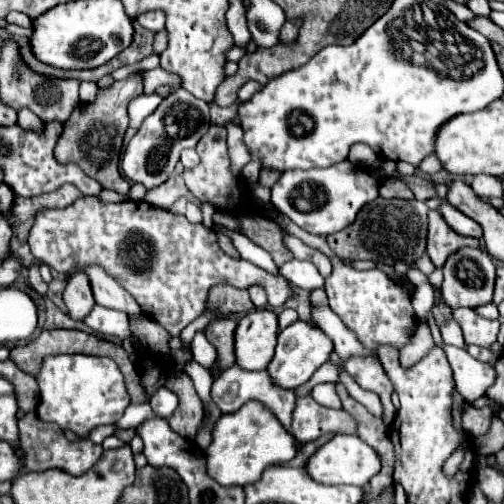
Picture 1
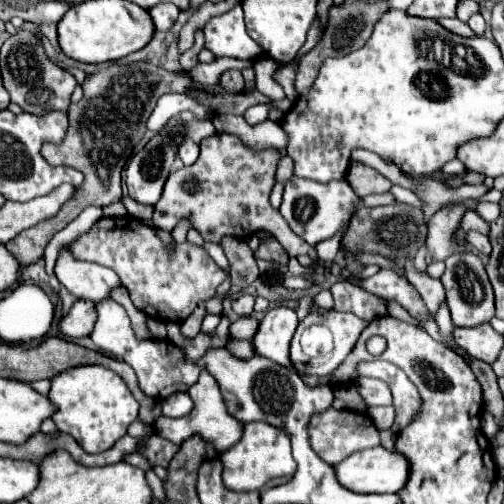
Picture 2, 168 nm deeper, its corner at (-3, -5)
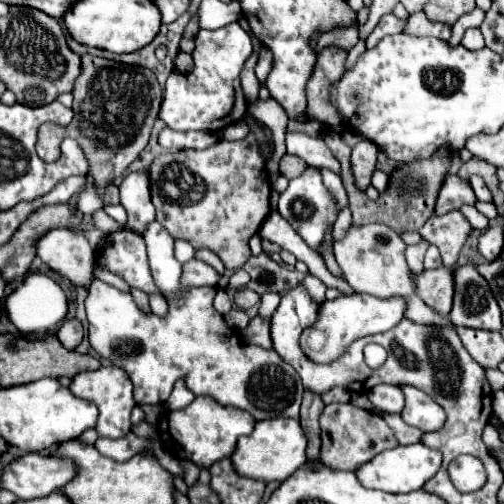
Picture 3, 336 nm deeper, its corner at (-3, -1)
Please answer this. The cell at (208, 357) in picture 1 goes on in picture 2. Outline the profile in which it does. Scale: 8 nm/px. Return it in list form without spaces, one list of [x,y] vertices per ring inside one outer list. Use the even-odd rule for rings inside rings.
[[[201,372],[199,382],[195,386],[191,386],[189,392],[193,392],[193,402],[195,402],[195,406],[189,412],[189,416],[183,416],[183,418],[165,418],[165,416],[161,416],[155,422],[155,432],[161,434],[161,438],[171,440],[177,446],[181,446],[183,440],[187,440],[191,436],[201,436],[201,440],[205,440],[207,444],[211,444],[217,454],[221,454],[227,448],[231,448],[243,436],[243,426],[245,424],[239,422],[239,420],[235,420],[227,412],[225,402],[223,402],[223,396],[219,392],[217,382],[213,380],[213,376],[209,372]]]

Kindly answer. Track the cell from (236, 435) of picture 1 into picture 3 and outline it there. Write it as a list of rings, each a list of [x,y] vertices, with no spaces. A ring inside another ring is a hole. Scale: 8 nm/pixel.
[[[271,418],[271,420],[259,420],[255,424],[255,430],[249,436],[241,436],[237,440],[237,446],[231,454],[231,462],[235,472],[241,478],[271,482],[271,480],[285,480],[289,474],[293,474],[305,460],[305,434],[297,420],[291,418]]]

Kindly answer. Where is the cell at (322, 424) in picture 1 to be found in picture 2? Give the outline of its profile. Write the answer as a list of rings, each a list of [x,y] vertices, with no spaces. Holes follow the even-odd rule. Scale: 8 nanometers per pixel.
[[[327,408],[325,412],[315,414],[311,418],[311,422],[309,422],[309,434],[311,434],[311,448],[317,452],[317,456],[321,460],[325,460],[331,466],[339,464],[341,460],[345,460],[353,452],[359,452],[359,450],[373,448],[373,446],[379,446],[381,444],[379,430],[373,424],[373,420],[367,418],[367,414],[353,412],[353,410]]]

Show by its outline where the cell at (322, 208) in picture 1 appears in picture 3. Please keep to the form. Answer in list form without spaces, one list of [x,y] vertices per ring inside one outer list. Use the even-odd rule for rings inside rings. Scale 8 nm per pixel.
[[[307,168],[301,176],[293,178],[289,182],[289,188],[281,194],[281,198],[279,198],[279,214],[295,228],[295,232],[305,240],[305,244],[311,250],[317,250],[321,246],[323,238],[325,238],[325,232],[337,220],[339,208],[337,208],[335,196],[321,182],[321,174],[317,172],[317,168]]]

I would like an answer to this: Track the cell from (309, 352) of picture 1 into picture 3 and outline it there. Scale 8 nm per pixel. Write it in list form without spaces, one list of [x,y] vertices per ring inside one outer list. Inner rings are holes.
[[[353,294],[353,296],[339,296],[337,300],[329,302],[321,302],[319,308],[319,316],[315,326],[319,328],[329,328],[329,348],[325,352],[311,352],[307,346],[303,346],[303,352],[307,354],[309,360],[317,362],[317,364],[329,364],[335,362],[337,358],[343,356],[343,352],[347,350],[347,346],[363,336],[369,334],[379,334],[385,332],[389,328],[393,328],[393,324],[399,324],[399,320],[403,318],[403,310],[405,310],[405,302],[401,298],[373,298],[369,294]]]

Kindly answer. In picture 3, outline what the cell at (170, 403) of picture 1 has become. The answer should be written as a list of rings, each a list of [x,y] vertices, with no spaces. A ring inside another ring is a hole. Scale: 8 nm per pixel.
[[[179,380],[167,400],[167,406],[169,406],[169,410],[179,410],[179,408],[185,408],[191,400],[195,400],[195,394],[185,388],[183,380]]]

